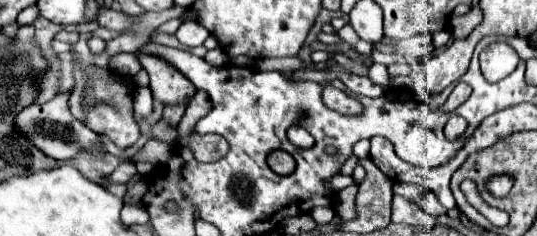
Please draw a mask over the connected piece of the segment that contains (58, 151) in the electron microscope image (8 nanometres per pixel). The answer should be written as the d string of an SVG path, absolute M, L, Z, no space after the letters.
M63 90L59 92L59 96L55 96L51 102L47 104L33 104L29 108L25 108L19 116L17 116L17 128L21 130L21 134L25 134L31 142L35 142L35 146L39 150L43 150L47 156L55 158L55 160L69 160L75 158L75 154L81 148L101 148L99 144L99 136L89 130L87 126L83 126L79 120L75 120L67 108L67 100L71 96L71 90Z

